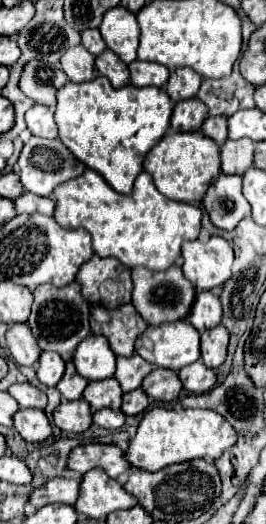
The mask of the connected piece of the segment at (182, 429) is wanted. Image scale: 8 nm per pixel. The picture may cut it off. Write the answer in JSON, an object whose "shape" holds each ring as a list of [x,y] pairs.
{"shape":[[[152,408],[146,410],[136,434],[128,440],[128,448],[124,452],[128,464],[132,468],[144,472],[158,472],[166,466],[204,458],[216,460],[224,450],[236,444],[234,428],[212,410],[192,410],[192,408]]]}

